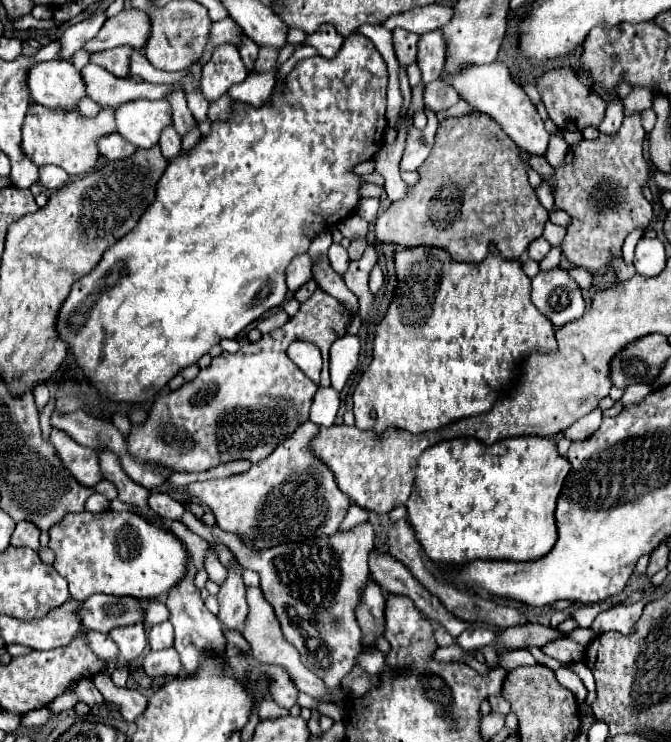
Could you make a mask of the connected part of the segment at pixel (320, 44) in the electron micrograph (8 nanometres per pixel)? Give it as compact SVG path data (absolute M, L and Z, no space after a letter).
M327 23L321 25L313 35L309 35L305 39L305 45L313 45L319 51L319 55L323 55L327 59L337 55L341 43L343 43L343 37L337 33L337 29L333 25L327 25Z

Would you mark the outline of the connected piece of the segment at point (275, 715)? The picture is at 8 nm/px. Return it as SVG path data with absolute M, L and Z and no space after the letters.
M265 699L261 701L259 705L259 721L265 721L265 719L279 719L279 717L285 717L289 711L283 709L283 707L277 707L271 699Z

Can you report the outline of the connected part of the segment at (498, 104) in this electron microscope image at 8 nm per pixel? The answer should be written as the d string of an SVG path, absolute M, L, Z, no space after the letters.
M493 61L487 65L467 65L451 77L451 85L461 95L461 99L467 101L473 109L491 115L519 147L527 149L531 155L543 155L547 151L549 133L545 131L535 105L525 95L525 91L513 81L513 75L505 63Z

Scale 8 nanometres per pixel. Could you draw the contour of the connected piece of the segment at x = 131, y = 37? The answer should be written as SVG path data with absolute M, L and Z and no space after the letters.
M127 9L105 21L97 37L89 39L83 45L83 49L89 53L113 49L117 45L131 45L139 49L147 43L149 33L151 33L149 17L139 9Z

